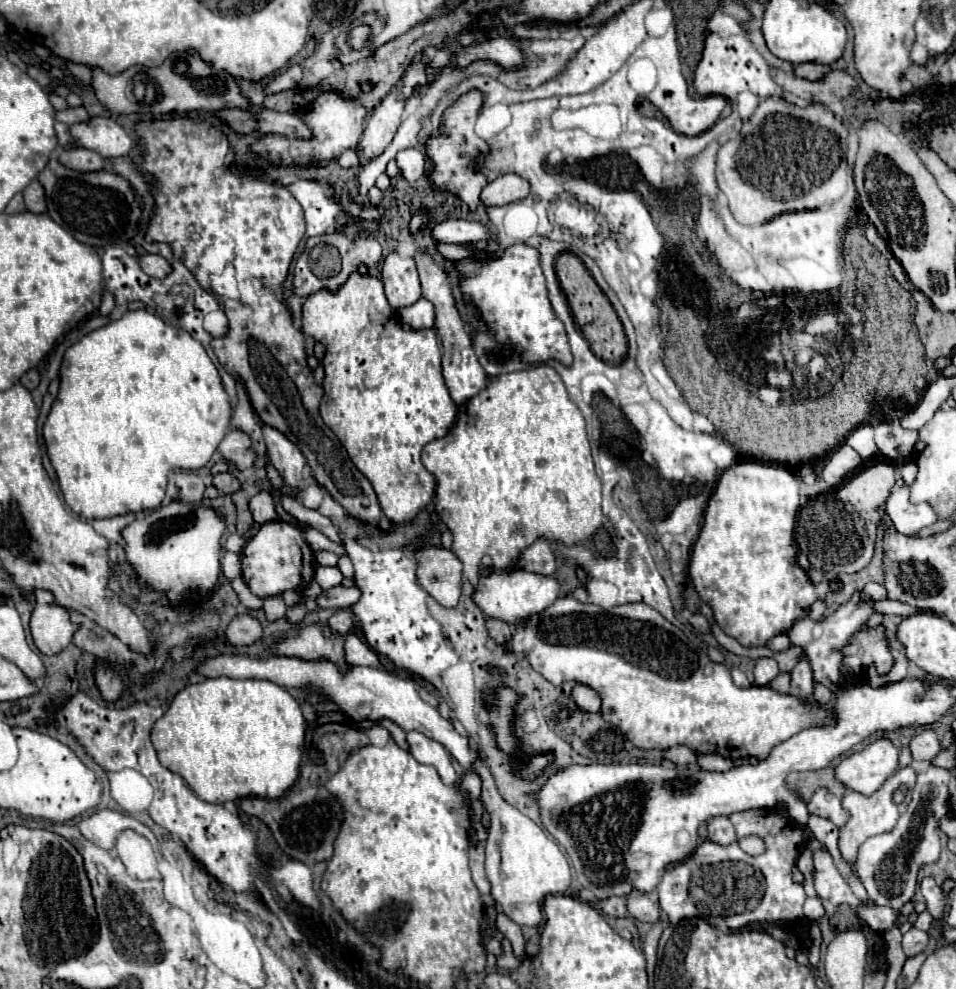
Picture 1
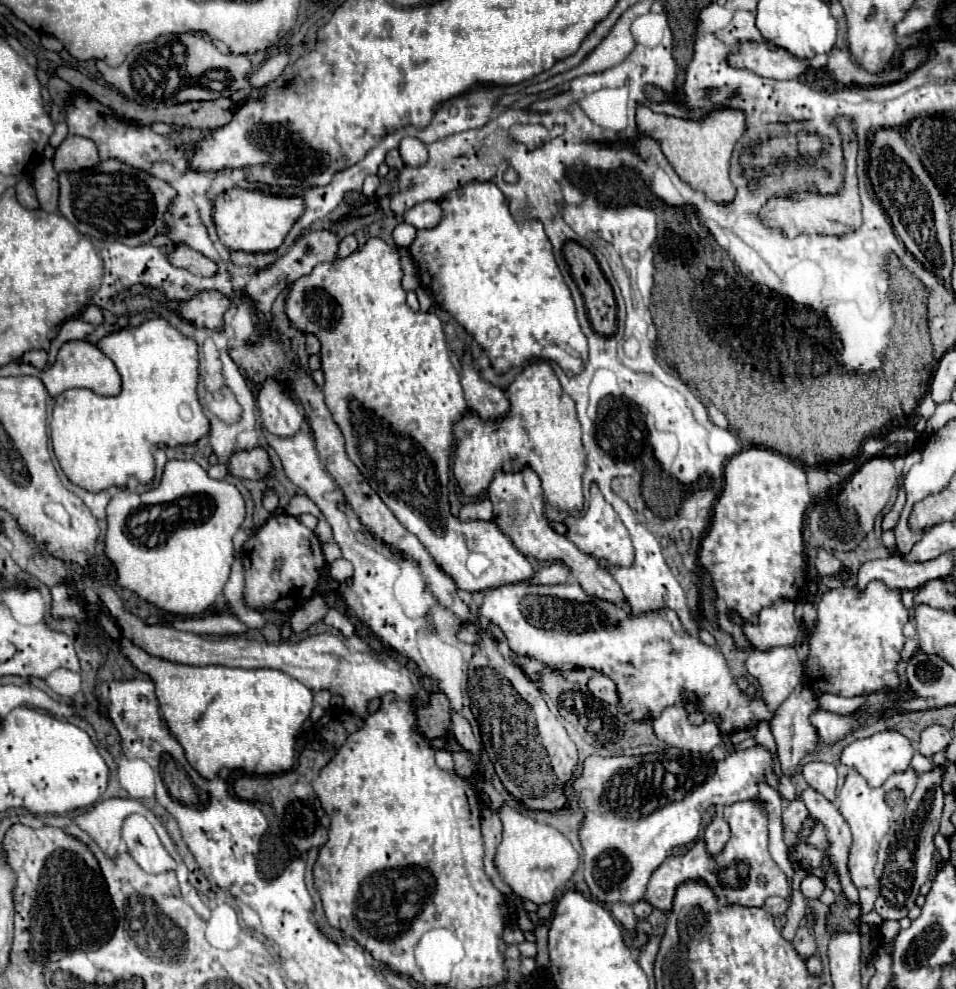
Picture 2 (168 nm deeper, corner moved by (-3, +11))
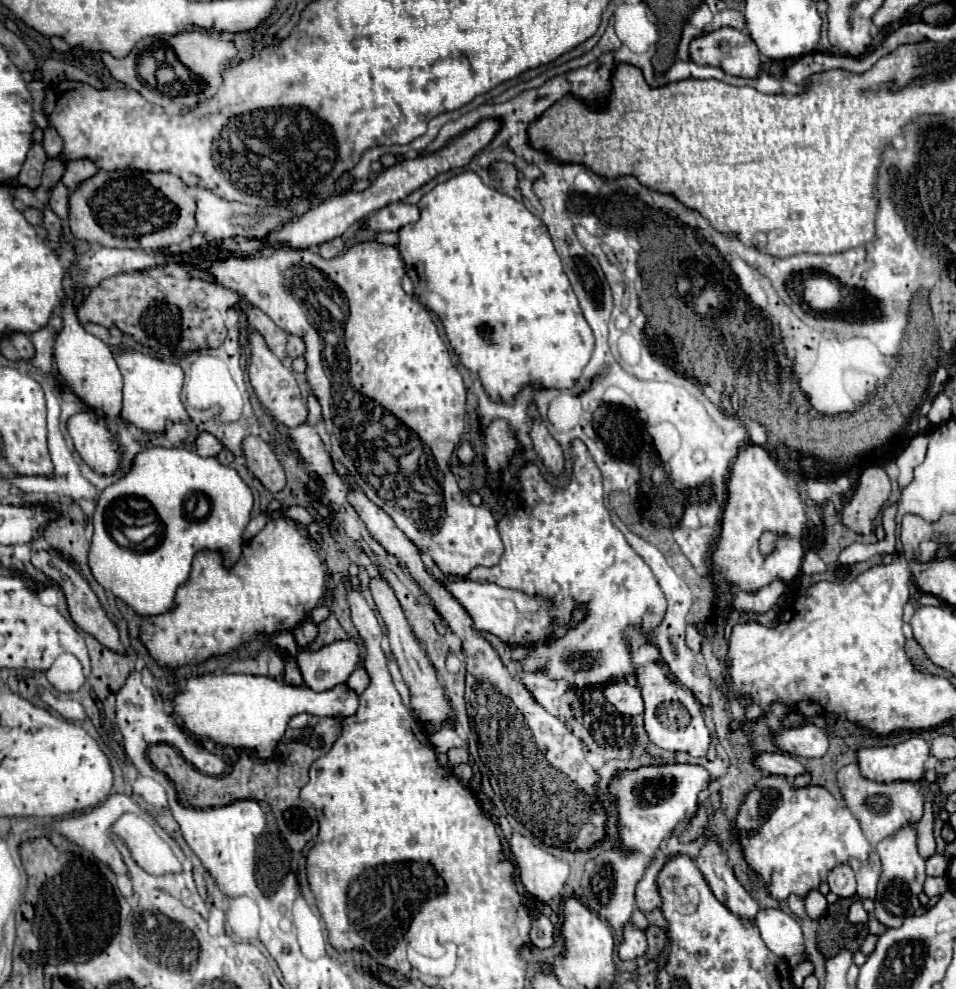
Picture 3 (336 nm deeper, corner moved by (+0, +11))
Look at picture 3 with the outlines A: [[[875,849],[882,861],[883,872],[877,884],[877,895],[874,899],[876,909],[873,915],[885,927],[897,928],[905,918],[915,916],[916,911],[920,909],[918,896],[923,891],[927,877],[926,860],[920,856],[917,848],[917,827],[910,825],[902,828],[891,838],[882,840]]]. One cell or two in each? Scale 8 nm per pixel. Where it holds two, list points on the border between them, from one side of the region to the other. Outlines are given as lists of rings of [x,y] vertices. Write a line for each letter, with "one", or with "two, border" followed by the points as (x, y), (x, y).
A: one

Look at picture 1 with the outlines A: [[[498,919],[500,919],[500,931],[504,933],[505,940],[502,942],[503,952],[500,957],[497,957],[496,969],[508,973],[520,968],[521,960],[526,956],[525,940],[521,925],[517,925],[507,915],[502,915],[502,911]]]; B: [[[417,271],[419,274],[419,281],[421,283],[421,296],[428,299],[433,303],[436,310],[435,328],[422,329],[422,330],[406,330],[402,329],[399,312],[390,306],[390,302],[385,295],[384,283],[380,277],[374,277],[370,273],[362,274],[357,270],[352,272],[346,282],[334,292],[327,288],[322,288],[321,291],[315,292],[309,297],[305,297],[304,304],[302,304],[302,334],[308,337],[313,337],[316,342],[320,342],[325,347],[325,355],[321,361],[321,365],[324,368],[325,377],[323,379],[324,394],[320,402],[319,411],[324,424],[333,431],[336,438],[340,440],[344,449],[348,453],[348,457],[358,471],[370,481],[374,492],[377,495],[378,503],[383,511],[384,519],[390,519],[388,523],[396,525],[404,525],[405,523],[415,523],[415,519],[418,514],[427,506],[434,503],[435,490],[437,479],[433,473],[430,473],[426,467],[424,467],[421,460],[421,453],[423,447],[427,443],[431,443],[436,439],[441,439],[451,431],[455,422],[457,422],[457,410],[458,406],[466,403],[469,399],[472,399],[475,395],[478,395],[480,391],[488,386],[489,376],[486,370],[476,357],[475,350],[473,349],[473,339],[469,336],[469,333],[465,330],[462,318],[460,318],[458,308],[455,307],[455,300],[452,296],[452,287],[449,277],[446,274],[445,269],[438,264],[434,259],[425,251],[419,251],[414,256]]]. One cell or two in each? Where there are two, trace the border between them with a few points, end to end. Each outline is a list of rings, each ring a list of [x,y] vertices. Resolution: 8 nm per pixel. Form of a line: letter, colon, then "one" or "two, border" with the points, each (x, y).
A: two, border (505, 938), (508, 939), (513, 953), (520, 960)
B: two, border (435, 328), (442, 348), (441, 373), (449, 396), (457, 406)

